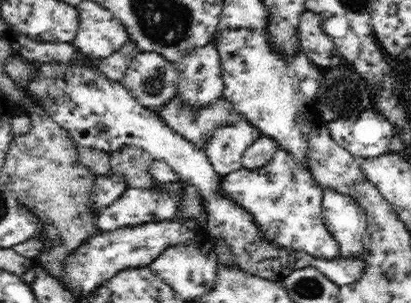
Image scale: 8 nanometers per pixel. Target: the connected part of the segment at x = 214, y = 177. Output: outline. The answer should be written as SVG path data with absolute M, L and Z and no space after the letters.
M40 62L36 65L41 69L32 81L34 94L42 98L42 102L46 104L46 112L76 138L80 147L110 153L124 146L138 146L147 151L154 160L164 160L176 170L180 180L197 189L197 195L200 195L207 213L205 235L215 241L223 239L229 247L228 251L236 258L237 265L242 266L248 273L280 282L297 269L312 266L340 287L356 283L364 275L366 263L360 257L312 257L303 250L278 246L274 240L270 240L262 226L254 220L255 216L251 211L248 211L247 207L237 205L235 199L222 190L223 175L216 172L206 150L167 125L166 120L159 117L156 111L145 108L120 82L101 76L98 68L90 69L80 64L74 68Z

